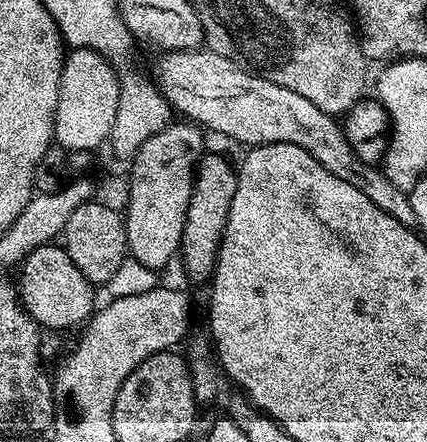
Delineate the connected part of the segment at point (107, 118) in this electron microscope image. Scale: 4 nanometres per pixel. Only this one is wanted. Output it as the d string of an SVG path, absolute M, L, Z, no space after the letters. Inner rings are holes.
M74 47L65 58L56 101L53 139L67 152L97 150L107 141L118 111L120 77L116 67L93 49Z

